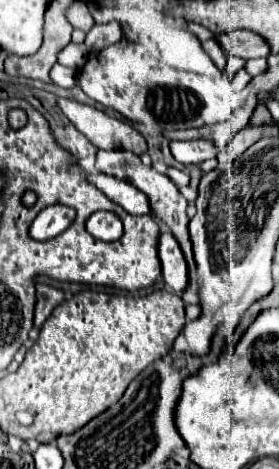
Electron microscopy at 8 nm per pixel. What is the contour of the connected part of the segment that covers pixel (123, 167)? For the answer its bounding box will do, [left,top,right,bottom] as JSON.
[96,150,196,275]

